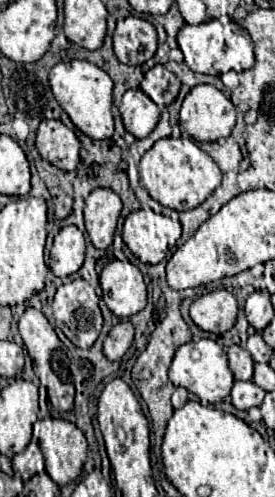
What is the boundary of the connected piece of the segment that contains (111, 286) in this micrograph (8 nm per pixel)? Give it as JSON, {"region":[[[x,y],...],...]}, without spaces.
{"region":[[[112,260],[100,272],[102,300],[118,318],[128,318],[146,306],[142,272],[128,260]]]}

